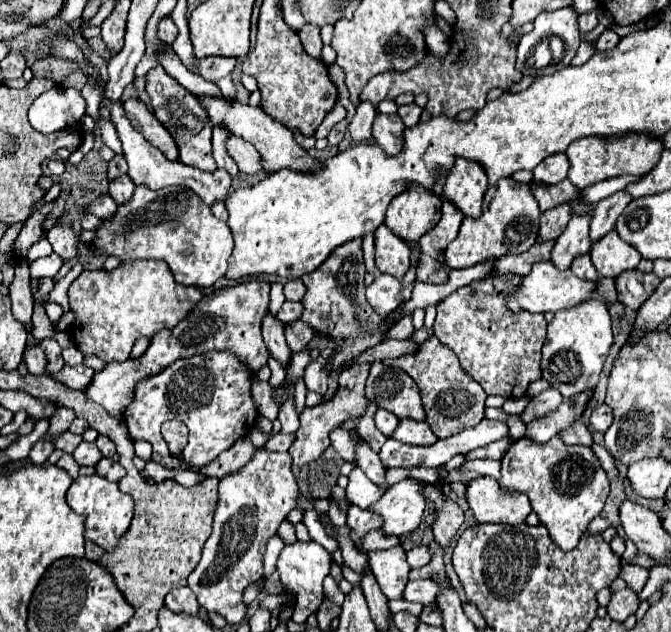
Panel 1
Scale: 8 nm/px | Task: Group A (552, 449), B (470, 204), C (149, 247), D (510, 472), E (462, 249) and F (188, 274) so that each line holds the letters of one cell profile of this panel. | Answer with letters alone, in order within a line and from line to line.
A D
B
C F
E

